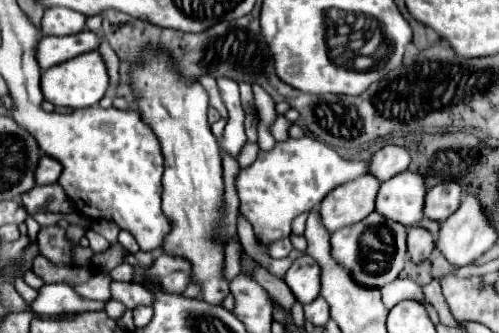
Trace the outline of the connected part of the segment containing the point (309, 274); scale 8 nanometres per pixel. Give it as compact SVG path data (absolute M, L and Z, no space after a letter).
M301 256L285 274L285 282L301 304L309 304L319 296L319 266L311 256Z

